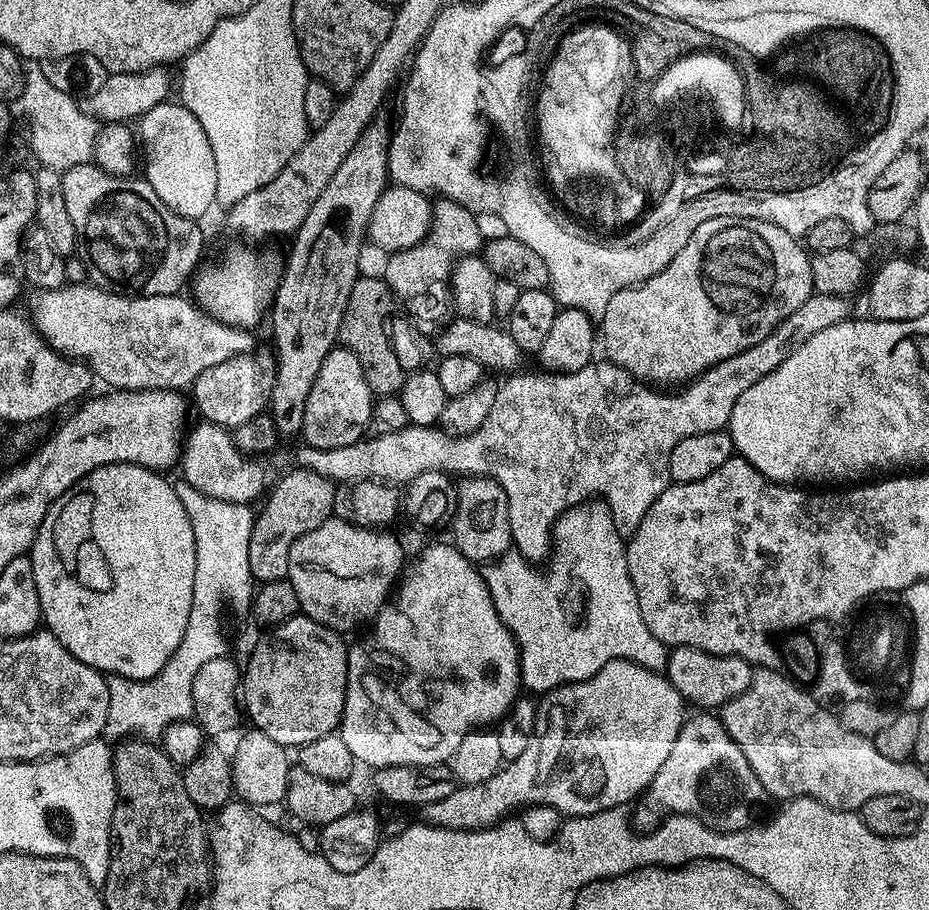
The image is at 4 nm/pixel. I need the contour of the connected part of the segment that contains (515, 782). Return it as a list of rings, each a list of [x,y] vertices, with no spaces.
[[[611,660],[590,679],[578,683],[563,684],[563,686],[545,693],[537,705],[535,732],[532,735],[531,743],[523,754],[506,765],[503,765],[494,777],[487,780],[484,787],[488,790],[488,796],[496,798],[496,808],[508,808],[511,812],[521,811],[530,805],[554,806],[567,817],[589,816],[590,814],[600,813],[602,810],[623,807],[624,803],[634,799],[639,793],[645,793],[649,785],[652,784],[655,774],[661,770],[666,758],[670,758],[670,750],[674,750],[674,742],[678,739],[678,734],[682,730],[686,719],[686,702],[674,690],[674,686],[667,680],[665,675],[650,671],[638,663],[629,660]]]

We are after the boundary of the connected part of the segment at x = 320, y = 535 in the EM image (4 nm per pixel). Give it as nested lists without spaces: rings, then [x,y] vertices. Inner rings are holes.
[[[330,518],[322,522],[322,526],[310,530],[310,534],[302,534],[302,538],[290,546],[290,566],[286,577],[294,586],[294,594],[298,594],[301,613],[341,634],[348,634],[363,620],[371,621],[376,617],[393,595],[394,585],[406,568],[404,548],[390,533],[388,530],[359,528],[345,520]]]

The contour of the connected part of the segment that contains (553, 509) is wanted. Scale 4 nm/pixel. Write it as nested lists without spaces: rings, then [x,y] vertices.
[[[814,294],[777,328],[770,330],[770,334],[766,334],[758,346],[750,346],[750,350],[742,350],[742,354],[734,354],[734,358],[726,358],[726,362],[718,362],[714,367],[707,368],[679,390],[661,390],[651,383],[636,379],[604,358],[573,372],[521,371],[499,381],[494,406],[490,406],[486,422],[482,422],[482,426],[478,426],[478,430],[469,436],[454,436],[439,426],[409,424],[407,428],[394,430],[394,434],[369,435],[350,446],[338,446],[330,450],[301,447],[295,463],[301,468],[322,474],[327,480],[345,480],[348,486],[361,480],[406,486],[418,474],[426,474],[426,470],[447,472],[460,478],[489,476],[498,482],[498,486],[502,486],[502,490],[506,490],[512,543],[515,551],[529,562],[549,559],[553,547],[552,527],[563,512],[599,496],[607,504],[614,518],[614,526],[621,536],[631,538],[638,530],[646,510],[654,506],[654,502],[669,486],[670,450],[674,450],[682,438],[690,438],[690,434],[727,429],[730,414],[734,414],[734,402],[738,402],[738,398],[742,398],[742,394],[746,394],[746,390],[750,390],[758,378],[766,378],[770,370],[778,370],[778,366],[782,366],[782,362],[786,362],[786,358],[790,358],[790,354],[794,354],[802,342],[806,342],[806,338],[814,338],[814,334],[821,330],[838,326],[843,320],[849,319],[853,312],[848,303],[842,296]]]

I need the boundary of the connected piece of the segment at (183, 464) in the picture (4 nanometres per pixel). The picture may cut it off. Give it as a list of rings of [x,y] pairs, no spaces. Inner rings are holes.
[[[200,422],[200,425],[193,432],[191,429],[182,441],[178,472],[184,475],[181,476],[183,483],[202,490],[202,494],[226,502],[251,505],[252,500],[259,501],[270,488],[264,462],[263,459],[247,456],[242,450],[238,450],[229,429]]]

